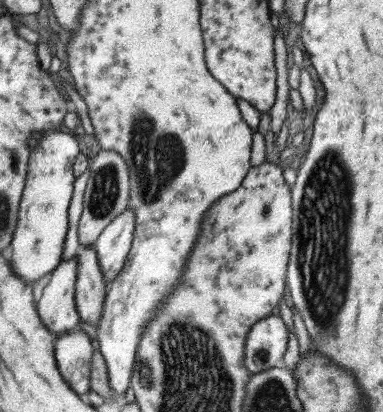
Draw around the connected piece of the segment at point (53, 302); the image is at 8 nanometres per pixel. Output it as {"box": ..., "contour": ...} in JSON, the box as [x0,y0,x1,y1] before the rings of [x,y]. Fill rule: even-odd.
{"box":[35,255,80,335],"contour":[[[75,255],[61,260],[53,271],[50,271],[48,282],[43,286],[41,297],[35,303],[39,319],[49,332],[55,335],[75,329],[80,323],[74,302]]]}

